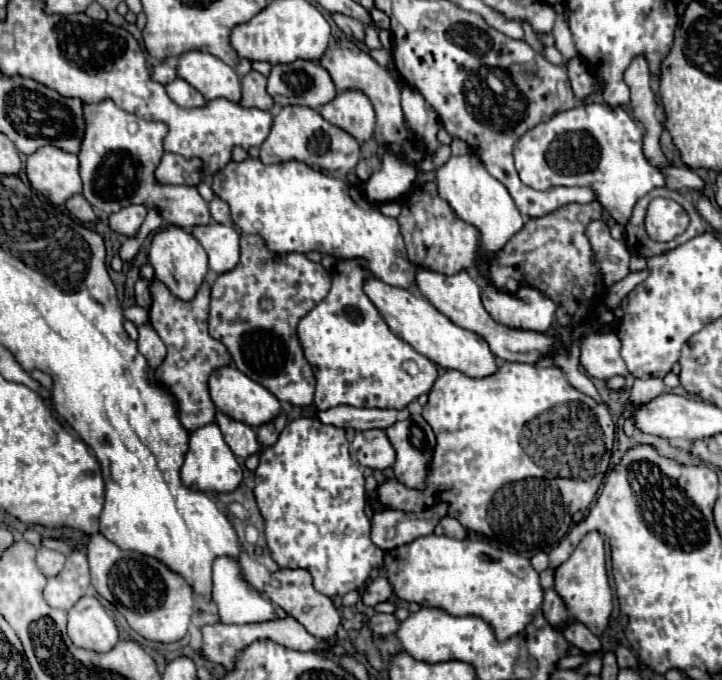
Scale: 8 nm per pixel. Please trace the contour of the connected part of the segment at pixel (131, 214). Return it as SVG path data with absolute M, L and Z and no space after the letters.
M127 206L115 214L109 216L109 226L113 232L123 234L123 236L135 236L147 216L145 206Z

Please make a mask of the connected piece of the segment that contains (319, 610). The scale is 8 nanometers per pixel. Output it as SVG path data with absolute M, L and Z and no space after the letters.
M277 570L275 574L271 574L273 580L279 582L279 586L265 586L265 594L269 596L271 602L275 602L277 606L281 606L291 618L295 618L299 624L305 626L305 630L315 636L317 640L329 640L331 636L335 636L339 624L341 624L341 616L337 612L337 608L333 606L331 598L317 592L313 588L313 580L311 574L307 570Z

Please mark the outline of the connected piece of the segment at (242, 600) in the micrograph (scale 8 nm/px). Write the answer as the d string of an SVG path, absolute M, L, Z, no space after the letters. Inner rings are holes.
M217 558L213 562L213 602L219 608L219 620L225 624L247 624L247 622L265 622L273 620L275 612L269 600L265 600L261 594L249 590L249 584L243 578L239 562L231 558Z

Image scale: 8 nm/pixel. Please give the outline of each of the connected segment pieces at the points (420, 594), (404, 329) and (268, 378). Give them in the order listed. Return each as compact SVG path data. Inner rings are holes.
M437 534L421 536L409 544L385 552L383 574L389 584L393 584L393 592L397 598L417 602L421 606L437 606L453 616L481 616L487 624L491 624L497 640L509 640L511 636L525 630L543 602L539 574L533 570L531 562L517 554L503 552L499 546L493 546L485 540L453 540Z
M379 278L365 280L365 292L371 298L371 302L377 306L381 316L385 316L385 322L389 324L391 332L401 336L401 340L411 344L419 354L427 356L435 364L465 372L467 376L473 376L473 378L491 376L493 372L497 372L497 358L493 356L489 344L475 332L453 324L427 298L415 296L405 288L389 286Z
M245 234L241 236L241 262L233 270L221 274L211 288L209 334L225 344L237 370L265 384L277 400L293 406L311 406L315 376L303 356L297 338L297 322L327 296L329 288L331 274L323 264L293 252L289 266L285 254L271 252L261 236ZM235 316L255 316L255 320Z

